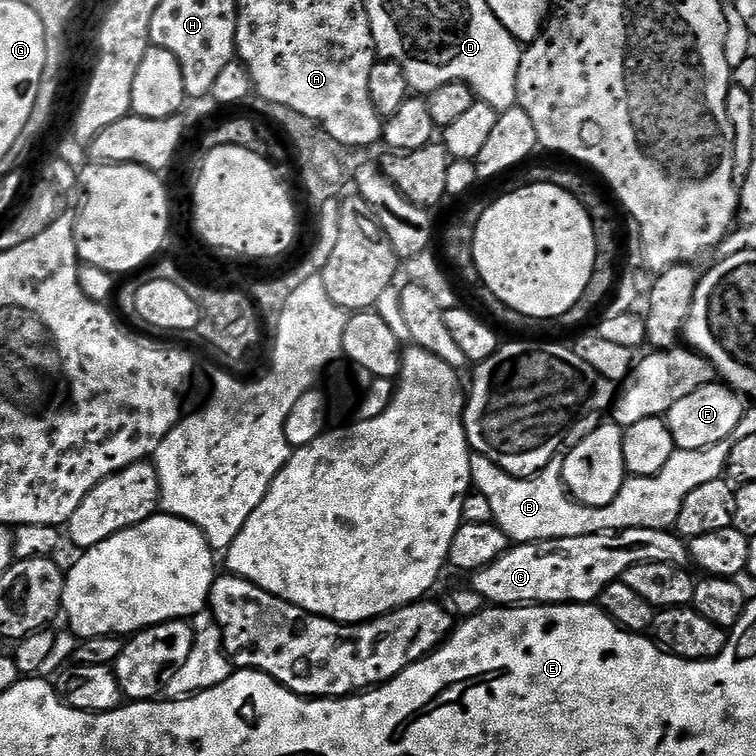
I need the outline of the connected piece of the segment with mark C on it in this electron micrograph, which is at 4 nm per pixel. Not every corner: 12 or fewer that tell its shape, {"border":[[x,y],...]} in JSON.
{"border":[[675,531],[509,547],[471,573],[492,606],[590,604],[642,562],[688,568]]}

